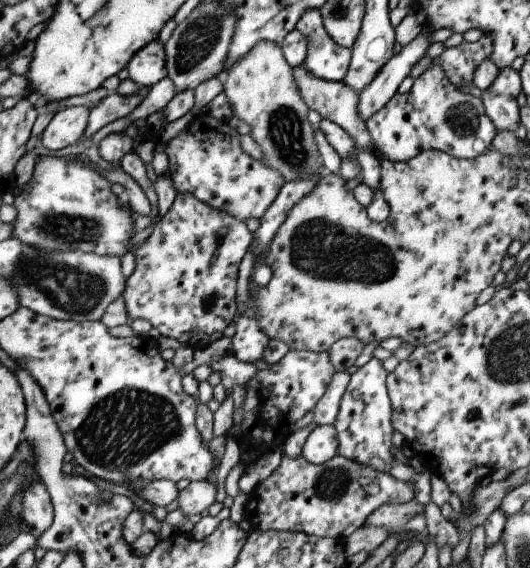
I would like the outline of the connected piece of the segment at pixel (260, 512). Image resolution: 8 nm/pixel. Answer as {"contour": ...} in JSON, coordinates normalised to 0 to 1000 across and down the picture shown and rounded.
{"contour":[[[638,798],[606,817],[581,815],[568,801],[545,806],[530,801],[525,822],[513,829],[483,859],[474,857],[464,871],[460,887],[460,914],[474,931],[557,935],[575,940],[625,945],[632,951],[655,947],[664,935],[683,926],[687,914],[723,886],[766,886],[781,880],[777,852],[749,845],[749,840],[728,831],[711,831],[700,822],[660,812]]]}

